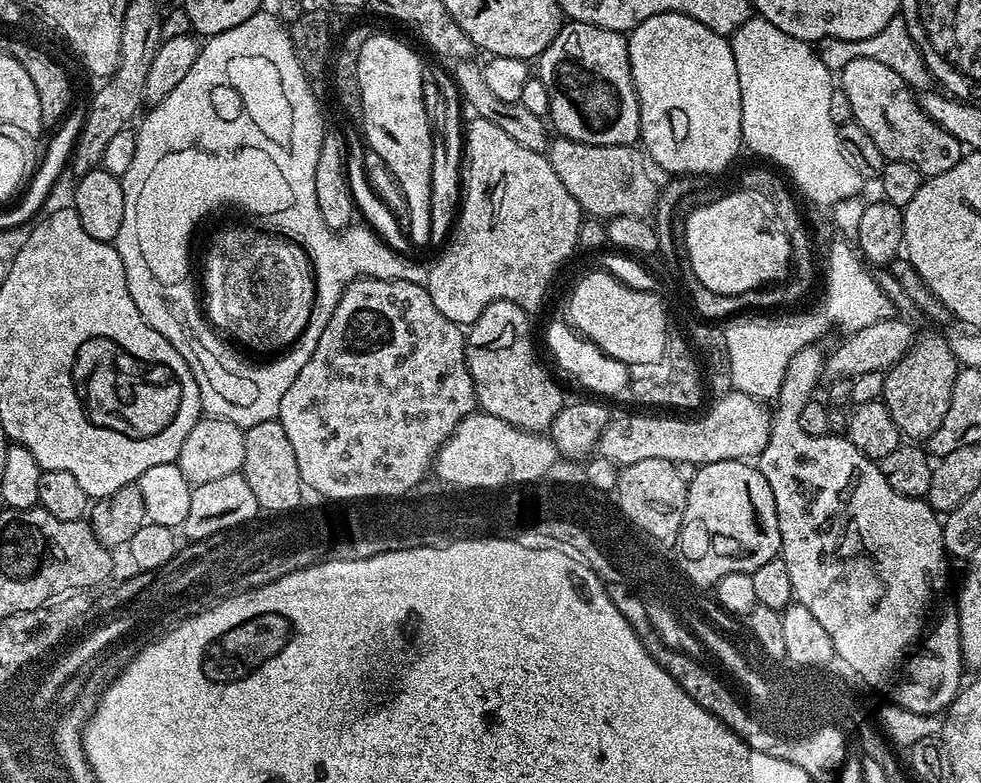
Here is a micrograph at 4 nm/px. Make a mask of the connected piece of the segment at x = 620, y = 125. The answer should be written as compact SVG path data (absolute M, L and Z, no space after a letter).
M568 20L561 23L560 33L554 42L550 42L548 49L538 57L539 64L538 78L550 94L547 119L559 135L594 146L635 145L640 140L640 103L634 90L634 78L630 74L630 54L625 33Z

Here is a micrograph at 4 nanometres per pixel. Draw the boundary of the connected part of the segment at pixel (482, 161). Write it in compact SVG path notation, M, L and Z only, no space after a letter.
M476 116L467 121L466 127L463 129L463 160L461 162L461 186L463 193L460 197L459 213L452 225L451 233L446 243L439 249L440 257L436 261L431 261L428 270L427 290L430 298L434 298L434 306L438 306L438 310L442 310L442 314L446 314L446 318L450 318L450 322L461 326L471 326L482 314L482 310L486 310L486 306L490 306L499 300L506 302L514 302L518 306L522 306L524 311L532 314L535 308L540 308L544 304L544 295L548 292L548 287L552 284L552 279L556 276L556 271L563 266L568 260L568 255L572 251L577 251L580 239L578 238L578 230L582 213L578 202L574 202L574 198L570 198L570 190L566 190L566 186L562 186L562 182L558 182L558 174L554 174L554 170L550 166L547 155L534 150L526 150L526 146L521 146L518 142L514 142L514 138L510 138L510 134L506 134L506 130L502 130L502 126L494 126L494 122L486 122L486 118Z

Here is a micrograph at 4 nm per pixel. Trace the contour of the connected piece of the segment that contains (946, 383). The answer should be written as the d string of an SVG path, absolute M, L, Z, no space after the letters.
M939 331L928 332L925 336L917 335L913 339L912 349L893 368L884 372L882 399L901 437L912 442L931 441L938 426L942 426L942 418L946 418L946 410L950 410L954 378L960 370L954 350L950 350L948 340Z

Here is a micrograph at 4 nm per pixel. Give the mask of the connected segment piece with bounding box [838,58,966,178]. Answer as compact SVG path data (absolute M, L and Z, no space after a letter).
M854 58L854 62L846 62L839 72L838 84L844 89L846 98L850 98L854 123L870 134L885 161L910 162L910 166L918 166L927 178L950 170L950 166L965 156L965 149L920 109L917 93L901 76L894 74L890 66L874 62L874 58Z

